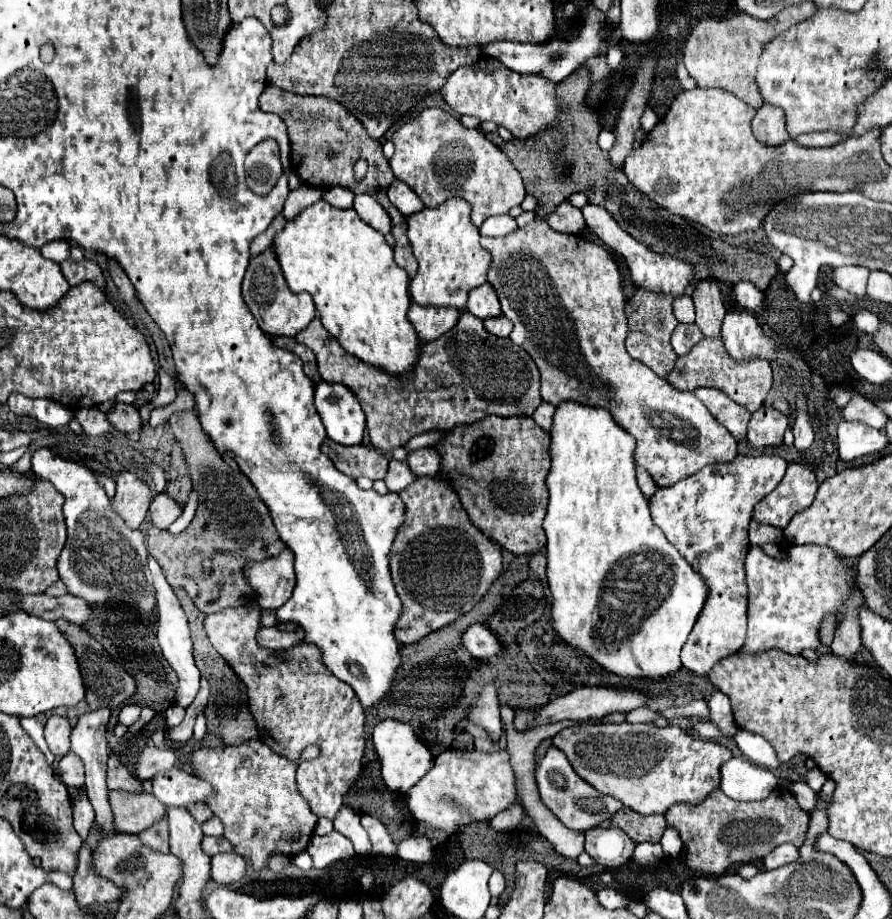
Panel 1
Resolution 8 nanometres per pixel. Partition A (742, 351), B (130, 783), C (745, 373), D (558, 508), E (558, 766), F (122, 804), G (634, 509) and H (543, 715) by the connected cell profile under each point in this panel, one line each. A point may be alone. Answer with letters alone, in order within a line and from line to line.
A
B
C
D G
E
F
H

